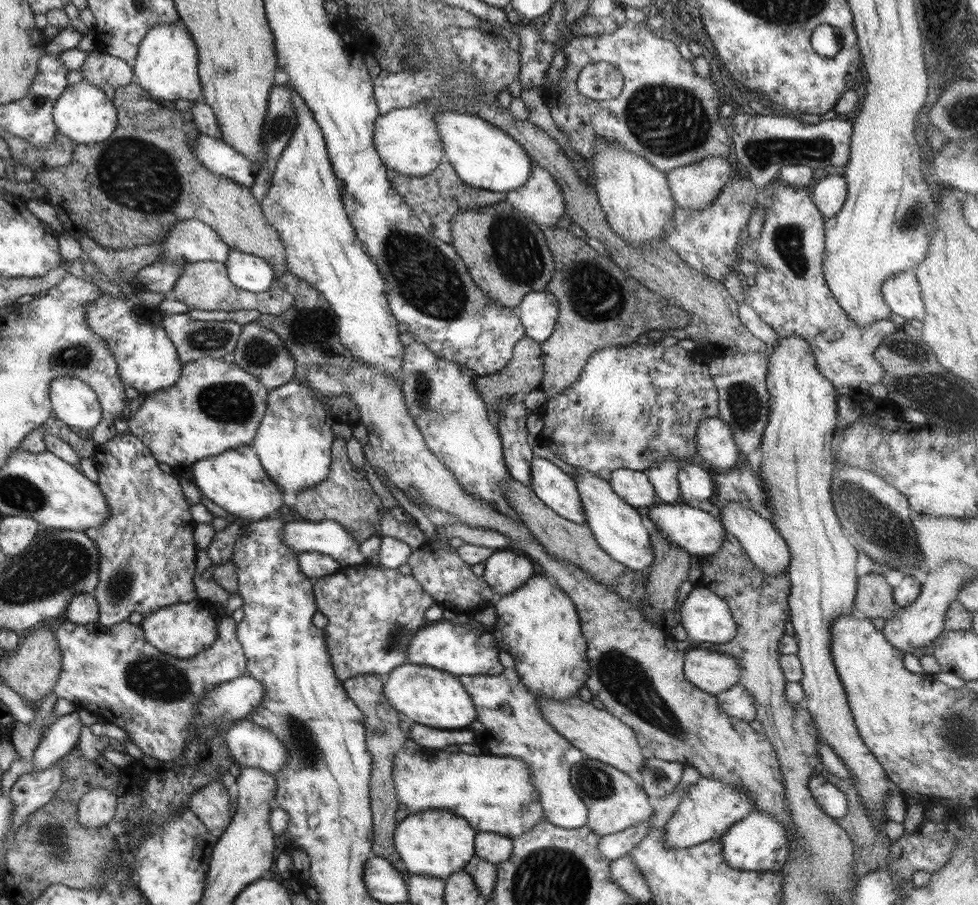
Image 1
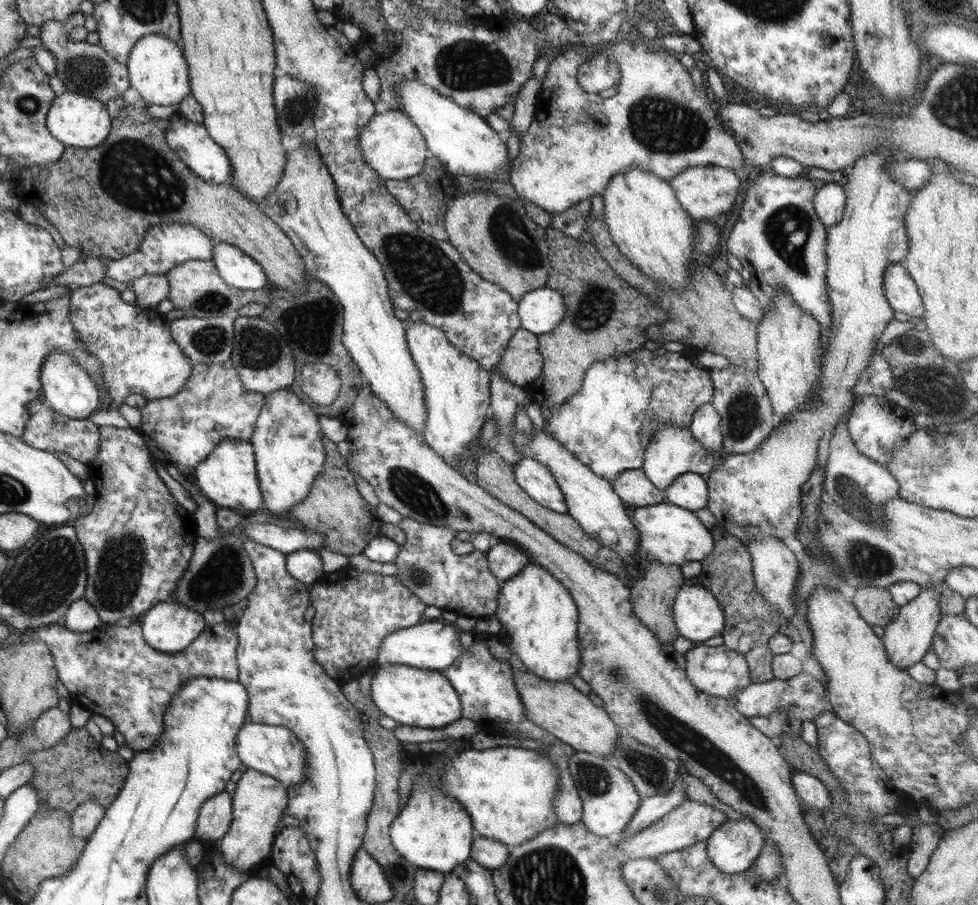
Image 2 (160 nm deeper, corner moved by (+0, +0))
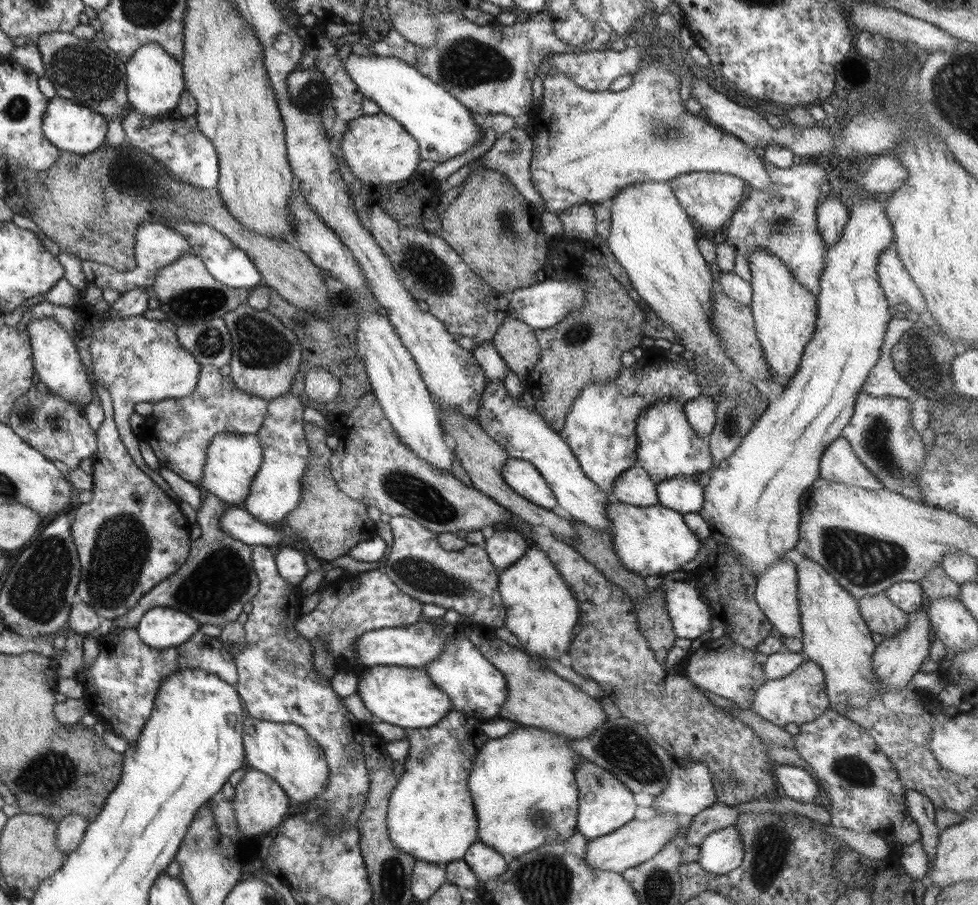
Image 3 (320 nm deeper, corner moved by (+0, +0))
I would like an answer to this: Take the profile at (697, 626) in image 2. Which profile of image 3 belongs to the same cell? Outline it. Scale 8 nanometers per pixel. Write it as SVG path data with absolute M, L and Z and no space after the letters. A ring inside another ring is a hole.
M652 575L645 578L647 588L666 594L666 610L678 638L697 639L710 629L710 610L701 600L696 583L688 578Z

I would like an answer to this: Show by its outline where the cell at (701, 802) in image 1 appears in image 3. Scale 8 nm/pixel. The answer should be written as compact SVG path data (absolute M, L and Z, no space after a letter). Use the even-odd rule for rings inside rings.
M637 806L635 818L618 828L615 832L610 832L608 836L590 839L585 848L586 865L590 869L609 871L622 875L628 868L634 868L650 860L668 842L672 842L676 836L686 838L688 828L694 818L678 816L674 813L658 814L650 807Z

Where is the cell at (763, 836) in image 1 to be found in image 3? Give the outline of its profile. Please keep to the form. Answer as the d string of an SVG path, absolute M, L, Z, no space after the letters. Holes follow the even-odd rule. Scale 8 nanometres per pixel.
M734 826L708 834L700 847L698 864L708 875L724 875L736 870L744 858L744 844Z

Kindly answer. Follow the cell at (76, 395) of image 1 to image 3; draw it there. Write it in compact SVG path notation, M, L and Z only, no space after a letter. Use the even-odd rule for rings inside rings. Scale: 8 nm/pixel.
M40 317L40 320L30 320L27 325L28 337L32 342L35 372L42 384L46 384L48 392L60 396L66 401L72 401L85 407L92 402L92 388L88 378L89 372L80 362L80 354L74 348L75 342L67 329L62 328L54 317Z

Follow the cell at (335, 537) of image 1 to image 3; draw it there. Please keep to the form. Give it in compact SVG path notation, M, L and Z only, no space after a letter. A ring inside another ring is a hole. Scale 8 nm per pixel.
M229 505L219 520L220 528L234 540L254 546L276 546L282 540L270 525L256 520L246 509L238 505Z

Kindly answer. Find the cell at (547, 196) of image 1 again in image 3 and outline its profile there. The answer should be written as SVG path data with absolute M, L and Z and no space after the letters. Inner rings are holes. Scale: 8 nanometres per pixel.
M655 58L648 68L632 74L630 88L620 92L590 92L574 84L565 74L553 68L549 70L543 80L543 105L532 115L535 136L532 138L534 148L530 165L532 182L546 209L558 213L575 204L604 204L631 184L650 180L666 183L689 172L721 172L741 178L751 189L777 190L761 153L710 125L702 115L693 114L685 106L679 90L681 77L670 72L671 69Z

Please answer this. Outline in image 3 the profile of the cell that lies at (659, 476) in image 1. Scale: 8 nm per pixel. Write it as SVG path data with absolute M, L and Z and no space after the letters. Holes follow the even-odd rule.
M664 398L644 408L638 415L635 433L637 466L646 471L655 483L680 476L697 476L714 468L706 439L696 434L687 421L683 404L676 400Z

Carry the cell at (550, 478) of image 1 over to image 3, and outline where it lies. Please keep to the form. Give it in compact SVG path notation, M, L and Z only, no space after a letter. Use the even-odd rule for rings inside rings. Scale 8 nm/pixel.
M508 458L502 466L501 477L516 494L526 500L551 511L559 510L552 489L532 463Z

